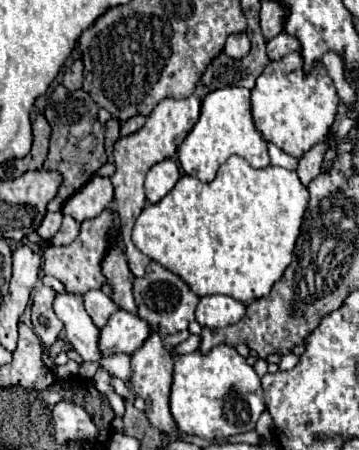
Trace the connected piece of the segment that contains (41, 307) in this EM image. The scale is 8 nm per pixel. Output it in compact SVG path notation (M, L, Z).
M40 288L34 294L32 300L32 328L34 334L40 338L42 344L42 362L54 372L56 364L48 354L48 348L56 342L62 326L62 320L54 314L52 310L52 302L54 302L54 290L52 288Z

